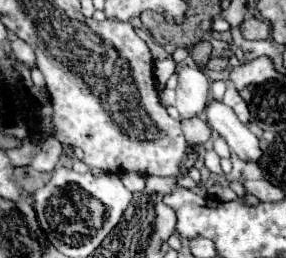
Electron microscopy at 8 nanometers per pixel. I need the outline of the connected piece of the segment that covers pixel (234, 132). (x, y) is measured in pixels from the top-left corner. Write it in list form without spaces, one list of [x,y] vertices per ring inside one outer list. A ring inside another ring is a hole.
[[[211,100],[205,108],[205,120],[227,140],[233,154],[237,154],[241,160],[259,162],[259,158],[263,156],[259,138],[243,122],[239,122],[239,118],[233,114],[229,106]]]

